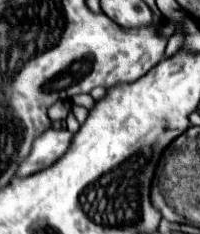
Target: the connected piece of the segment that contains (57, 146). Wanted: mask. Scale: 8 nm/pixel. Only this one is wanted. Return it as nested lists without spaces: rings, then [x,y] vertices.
[[[47,129],[41,137],[35,139],[33,143],[33,151],[31,155],[21,163],[17,175],[27,177],[33,175],[37,171],[43,171],[47,167],[51,167],[57,159],[63,157],[63,153],[67,153],[69,145],[71,145],[73,133],[69,133],[67,129]]]

